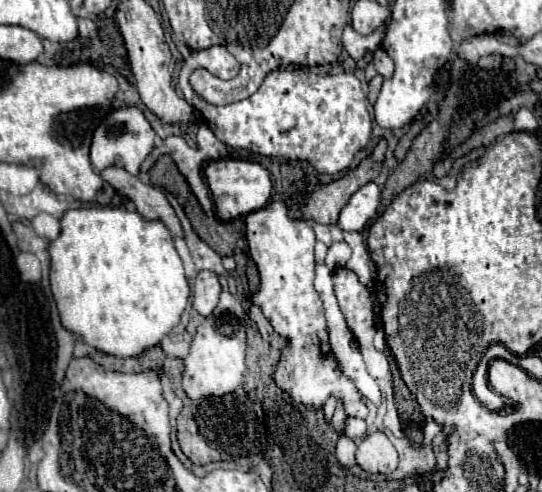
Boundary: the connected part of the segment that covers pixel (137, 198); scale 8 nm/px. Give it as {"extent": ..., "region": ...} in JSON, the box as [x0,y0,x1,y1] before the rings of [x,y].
{"extent":[100,166,184,238],"region":[[[112,166],[106,168],[104,172],[100,172],[102,178],[106,182],[110,182],[122,196],[126,196],[128,200],[132,200],[138,208],[138,214],[144,220],[158,220],[164,222],[166,228],[170,230],[172,236],[176,238],[184,238],[184,230],[180,226],[180,220],[172,208],[172,204],[168,202],[168,198],[164,196],[162,190],[144,184],[138,176],[128,174],[126,170]]]}

